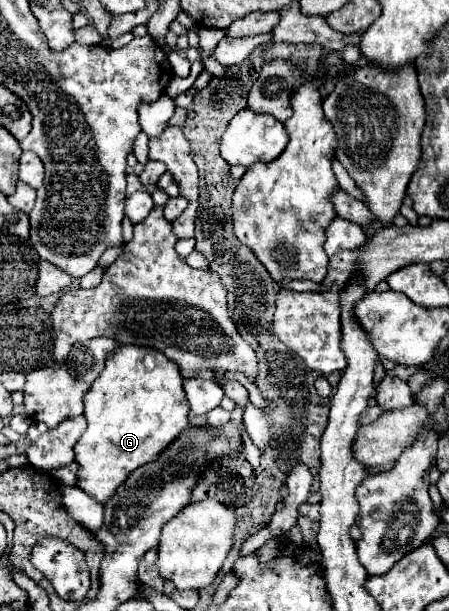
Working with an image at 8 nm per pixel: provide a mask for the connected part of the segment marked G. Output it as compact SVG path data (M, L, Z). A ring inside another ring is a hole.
M119 345L85 395L87 429L75 445L79 487L99 503L111 499L129 471L155 459L189 425L189 411L177 363L153 347Z

